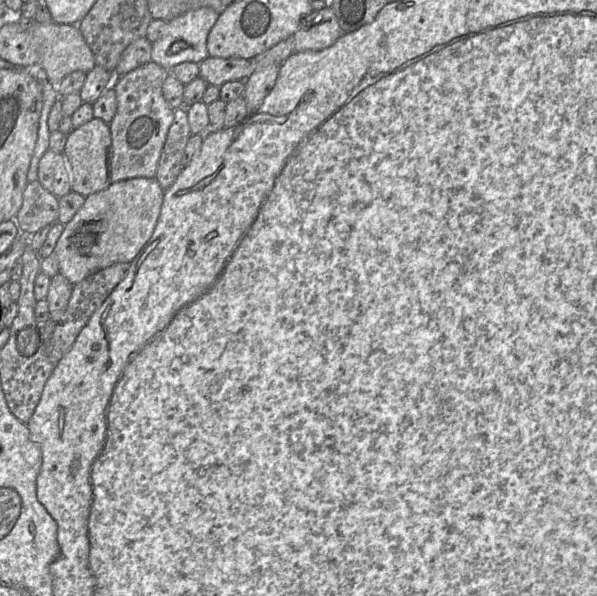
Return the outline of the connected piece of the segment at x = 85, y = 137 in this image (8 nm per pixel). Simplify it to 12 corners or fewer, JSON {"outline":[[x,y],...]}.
{"outline":[[94,117],[67,135],[72,191],[111,184],[110,124]]}

